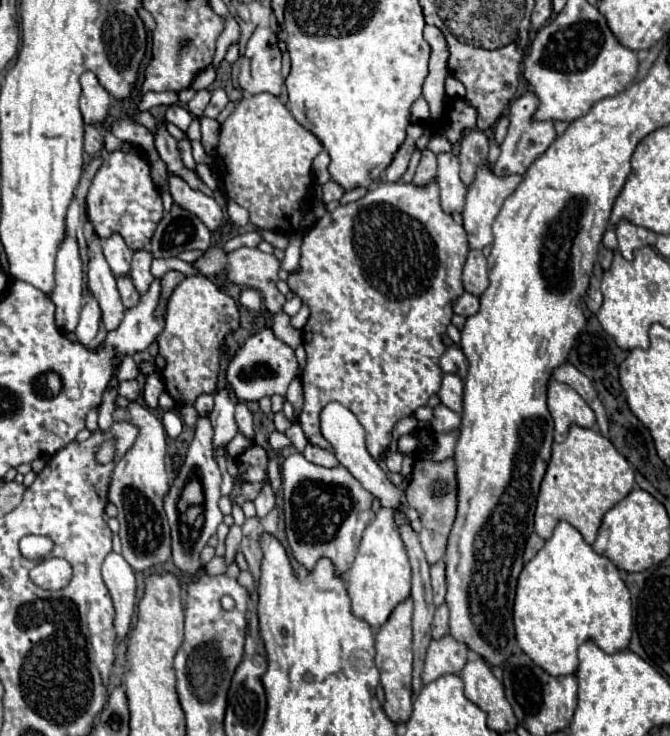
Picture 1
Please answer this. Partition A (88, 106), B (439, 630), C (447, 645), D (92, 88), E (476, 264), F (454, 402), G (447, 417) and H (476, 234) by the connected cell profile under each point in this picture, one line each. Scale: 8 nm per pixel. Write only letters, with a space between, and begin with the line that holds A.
A D
B
C
E
F
G
H

